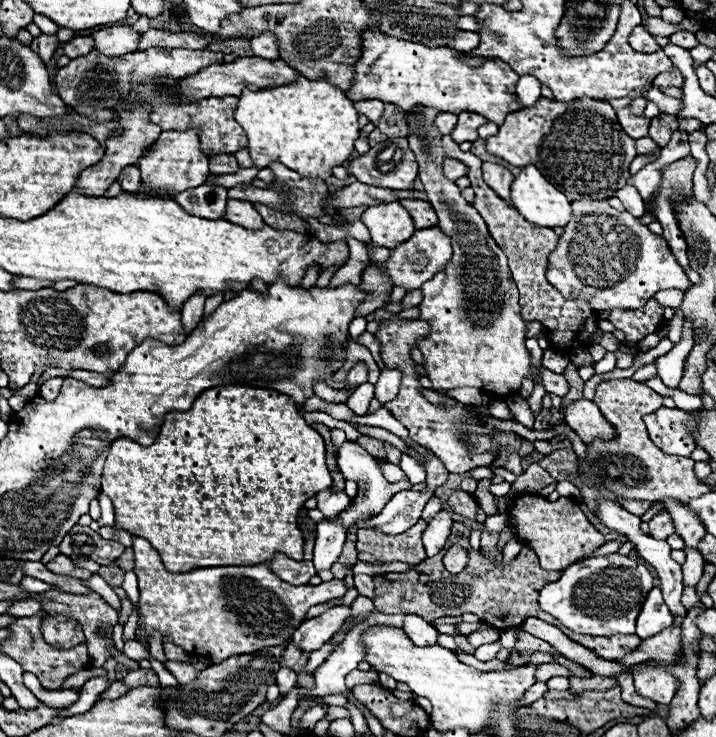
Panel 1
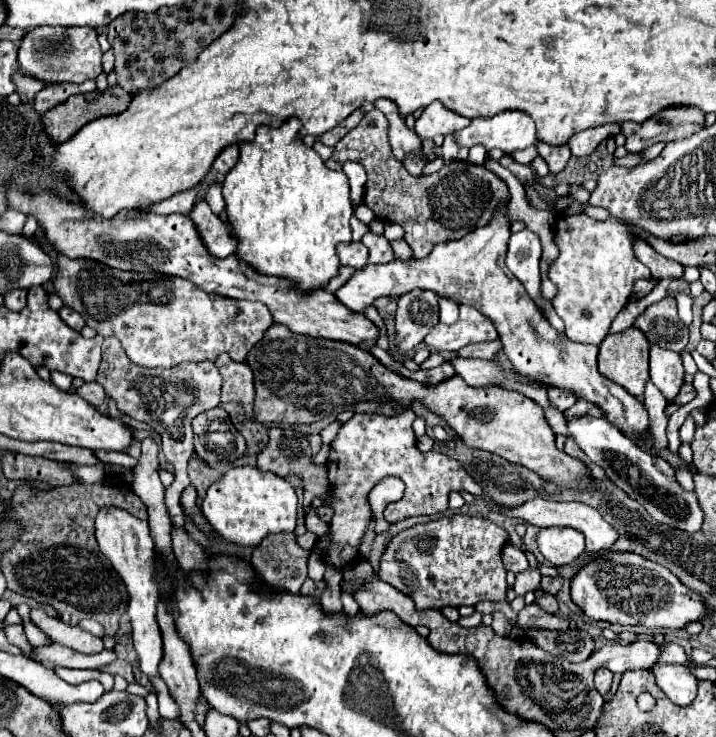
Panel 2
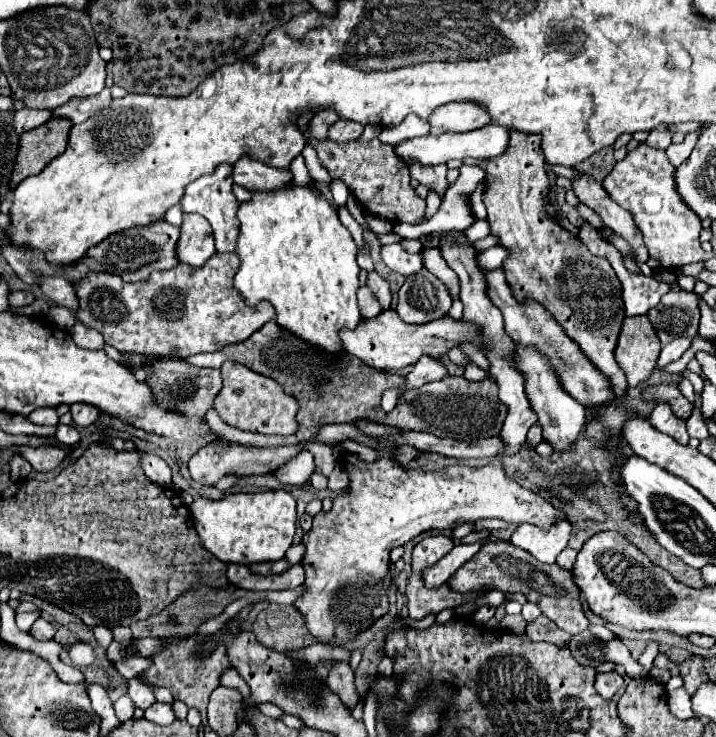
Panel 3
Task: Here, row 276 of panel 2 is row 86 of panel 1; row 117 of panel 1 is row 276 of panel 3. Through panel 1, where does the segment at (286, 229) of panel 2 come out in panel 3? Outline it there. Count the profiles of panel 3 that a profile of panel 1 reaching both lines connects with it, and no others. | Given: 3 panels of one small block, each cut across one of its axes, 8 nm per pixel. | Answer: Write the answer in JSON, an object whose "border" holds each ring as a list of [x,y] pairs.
{"border":[[[314,180],[306,186],[296,186],[292,182],[280,190],[250,190],[250,194],[252,198],[238,206],[240,234],[236,240],[236,256],[240,258],[240,268],[234,276],[234,288],[240,290],[250,306],[268,300],[276,308],[276,322],[298,338],[308,340],[326,352],[340,352],[342,342],[338,330],[344,326],[356,328],[362,318],[356,306],[360,268],[356,264],[356,244],[350,232],[340,224],[338,212],[316,188]]]}

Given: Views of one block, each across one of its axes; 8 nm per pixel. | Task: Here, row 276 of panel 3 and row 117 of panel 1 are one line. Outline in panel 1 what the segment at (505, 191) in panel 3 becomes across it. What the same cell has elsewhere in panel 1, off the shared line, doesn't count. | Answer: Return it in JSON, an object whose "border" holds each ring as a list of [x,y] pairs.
{"border":[[[540,98],[534,106],[506,116],[496,136],[486,140],[486,150],[512,166],[536,166],[544,176],[574,200],[608,200],[628,184],[630,164],[636,158],[636,140],[616,120],[608,102],[580,98],[568,104]]]}

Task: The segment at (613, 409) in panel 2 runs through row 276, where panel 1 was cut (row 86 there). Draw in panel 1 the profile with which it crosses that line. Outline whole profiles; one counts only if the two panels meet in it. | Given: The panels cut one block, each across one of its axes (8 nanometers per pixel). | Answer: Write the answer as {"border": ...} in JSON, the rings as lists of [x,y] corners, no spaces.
{"border":[[[378,30],[362,32],[362,42],[360,58],[354,64],[352,88],[346,92],[350,100],[376,98],[392,102],[400,110],[432,106],[452,114],[476,112],[498,126],[508,114],[522,110],[522,104],[516,100],[516,84],[520,76],[498,58],[464,58],[458,50],[446,46],[428,48]]]}

